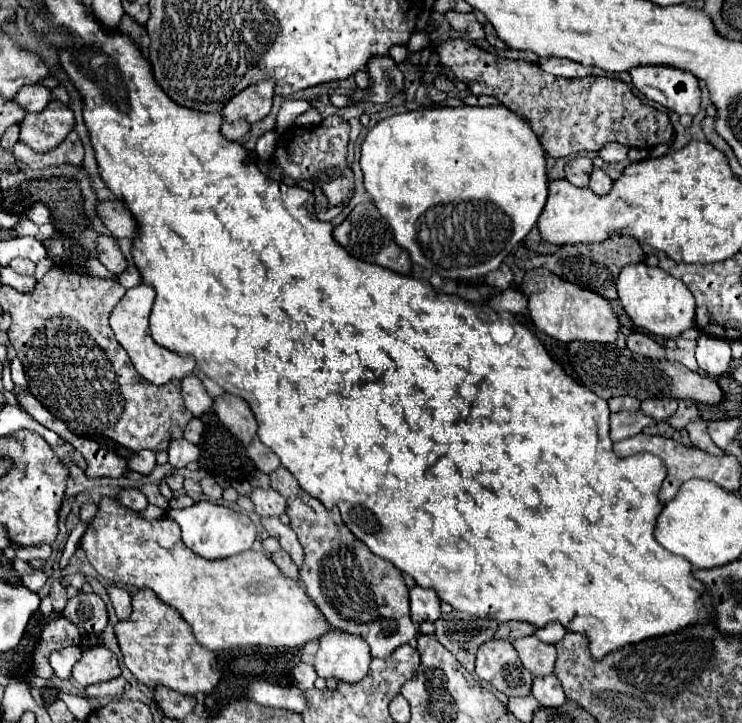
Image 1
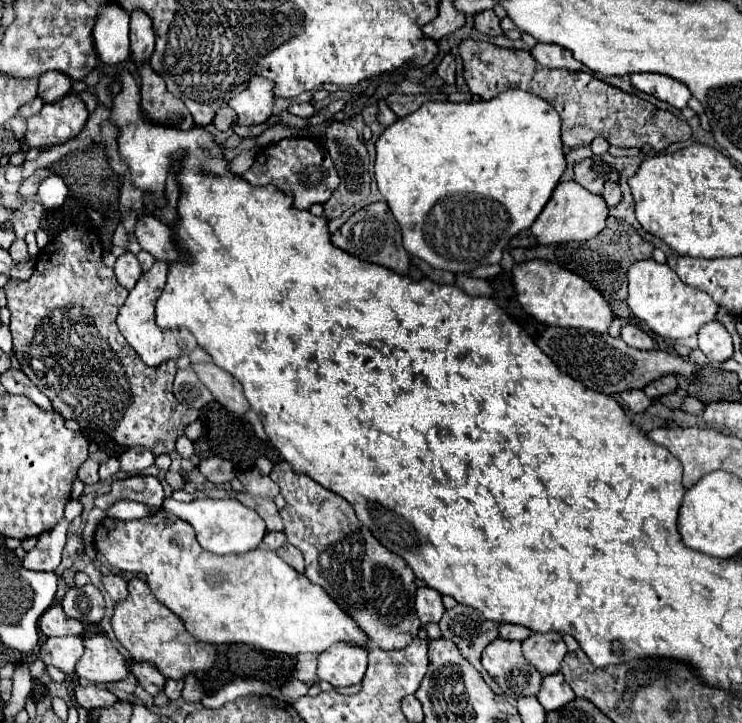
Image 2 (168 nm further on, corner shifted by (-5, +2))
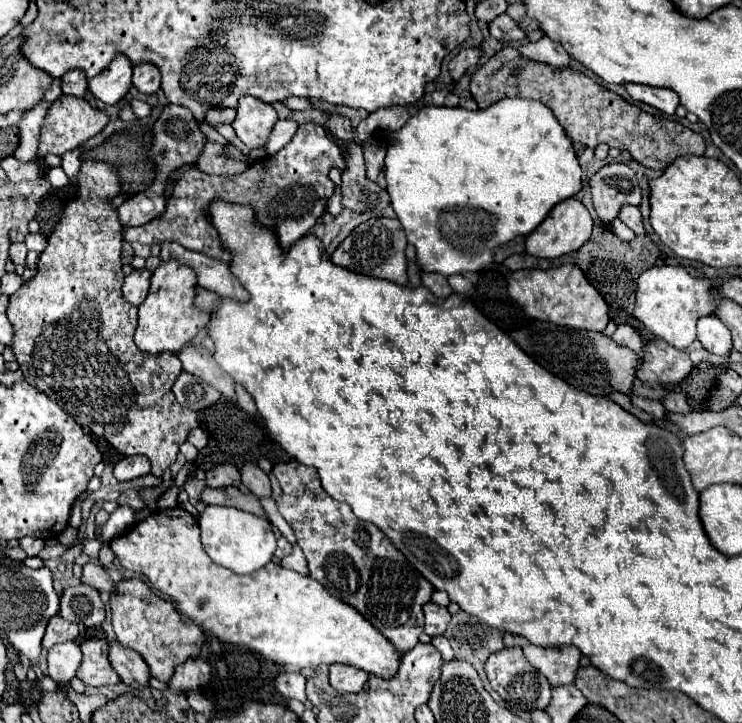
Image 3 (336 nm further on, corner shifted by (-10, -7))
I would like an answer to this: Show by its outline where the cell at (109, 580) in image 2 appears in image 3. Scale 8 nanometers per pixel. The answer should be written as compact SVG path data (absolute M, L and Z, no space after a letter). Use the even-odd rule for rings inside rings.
M86 563L84 565L84 573L82 573L82 583L88 583L90 587L98 589L98 591L106 591L106 593L114 593L114 581L112 577L106 573L104 567L94 565L94 563Z

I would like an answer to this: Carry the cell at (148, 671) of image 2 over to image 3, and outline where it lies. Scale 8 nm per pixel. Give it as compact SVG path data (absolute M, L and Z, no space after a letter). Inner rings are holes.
M120 643L110 645L110 663L118 677L134 691L140 691L142 687L148 687L150 673L146 661L132 649L122 647Z

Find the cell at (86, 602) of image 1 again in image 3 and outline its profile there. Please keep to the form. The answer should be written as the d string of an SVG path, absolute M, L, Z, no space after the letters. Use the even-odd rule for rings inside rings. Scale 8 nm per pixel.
M78 583L64 589L60 597L60 615L70 623L78 623L84 627L100 627L106 611L100 593L90 585Z

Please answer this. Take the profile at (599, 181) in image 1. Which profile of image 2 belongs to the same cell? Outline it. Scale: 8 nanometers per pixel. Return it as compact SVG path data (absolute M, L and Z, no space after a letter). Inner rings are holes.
M607 182L605 190L603 190L603 200L607 202L607 206L617 206L621 202L621 190L619 184L615 182Z

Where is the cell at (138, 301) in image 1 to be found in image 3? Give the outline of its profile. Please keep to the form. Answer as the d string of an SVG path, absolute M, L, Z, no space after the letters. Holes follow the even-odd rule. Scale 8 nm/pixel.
M174 259L162 261L162 265L152 273L148 297L142 305L138 305L138 327L134 333L134 343L142 349L142 353L180 353L188 343L194 341L198 331L206 327L210 317L206 311L194 307L194 287L194 271Z

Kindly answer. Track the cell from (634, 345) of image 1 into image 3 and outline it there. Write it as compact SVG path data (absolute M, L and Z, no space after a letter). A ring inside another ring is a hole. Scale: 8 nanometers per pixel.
M618 325L618 329L616 329L616 333L612 335L612 339L614 339L618 345L628 347L628 349L632 349L632 351L636 351L636 353L642 353L642 349L644 349L642 337L640 337L640 335L636 333L636 329L630 327L630 325Z

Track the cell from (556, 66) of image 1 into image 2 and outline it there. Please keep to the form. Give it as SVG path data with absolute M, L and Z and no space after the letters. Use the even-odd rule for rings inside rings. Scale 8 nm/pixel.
M537 42L531 50L533 58L545 68L565 68L565 70L581 70L581 64L571 56L571 50L565 50L555 44Z

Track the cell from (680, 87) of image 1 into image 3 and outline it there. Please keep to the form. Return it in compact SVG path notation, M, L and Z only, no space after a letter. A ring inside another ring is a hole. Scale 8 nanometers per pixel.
M630 83L626 85L626 91L630 93L630 97L634 101L642 101L642 103L648 103L668 115L674 115L678 105L680 105L680 99L676 93L672 93L672 89L662 89L662 87L648 87L648 85L636 85L636 83Z

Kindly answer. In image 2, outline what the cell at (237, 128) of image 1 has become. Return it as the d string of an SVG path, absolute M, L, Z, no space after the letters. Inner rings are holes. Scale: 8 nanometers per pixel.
M225 104L221 106L217 112L215 112L215 118L213 118L213 126L217 130L231 130L235 126L235 112Z

